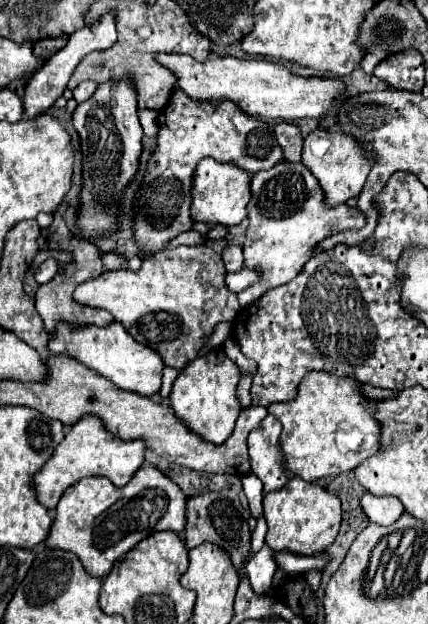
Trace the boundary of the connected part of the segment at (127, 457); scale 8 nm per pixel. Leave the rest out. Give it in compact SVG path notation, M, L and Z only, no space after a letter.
M87 415L83 421L75 423L71 431L63 437L63 441L57 445L55 453L49 457L49 461L43 465L39 473L33 477L37 501L47 507L49 511L55 509L59 497L67 487L77 483L83 477L107 477L111 483L117 487L123 487L131 481L131 477L137 473L137 469L143 465L143 455L145 455L145 445L143 441L131 441L125 443L119 437L113 437L99 417Z

